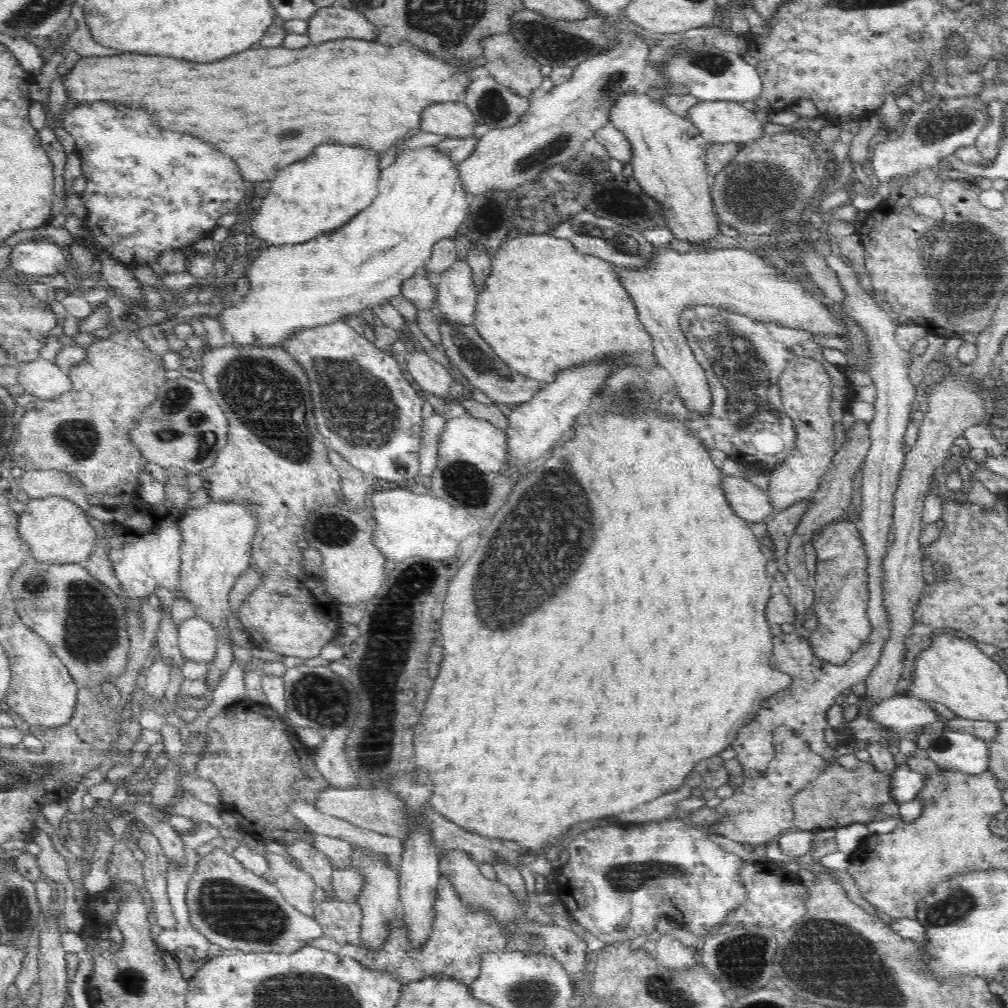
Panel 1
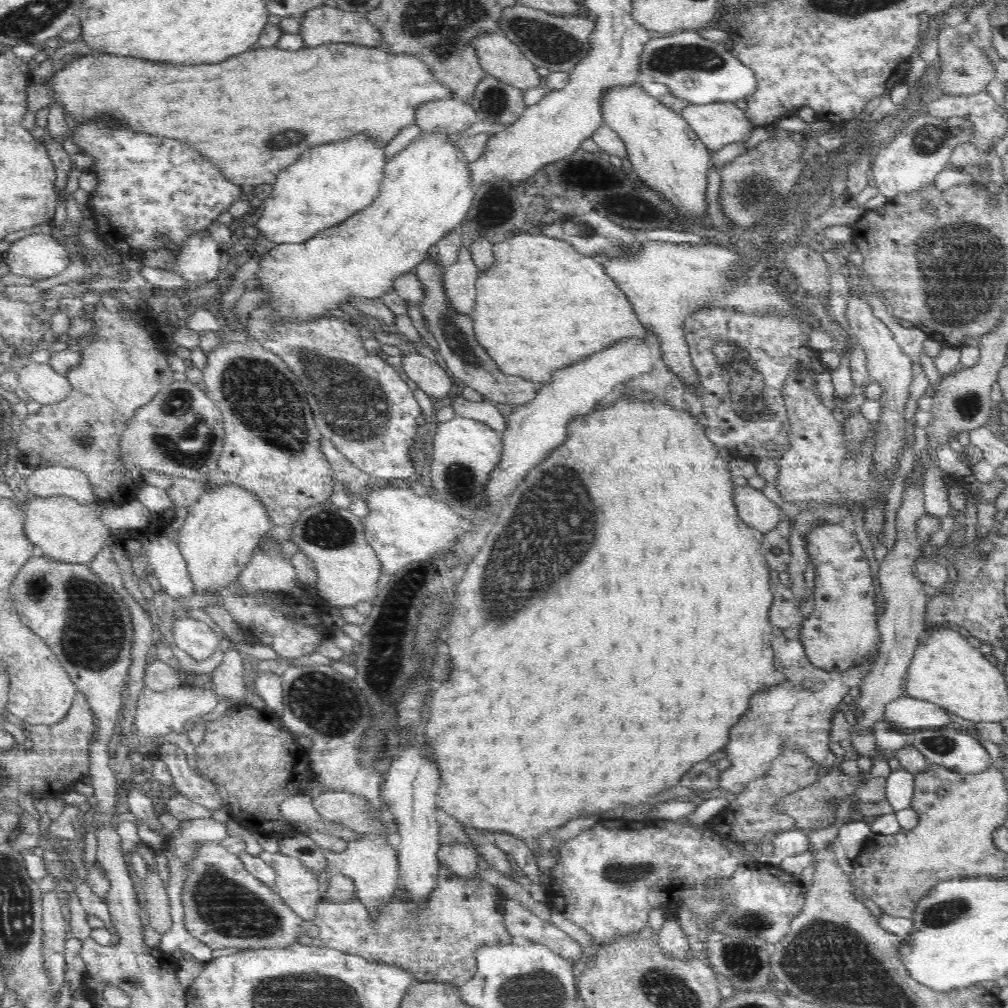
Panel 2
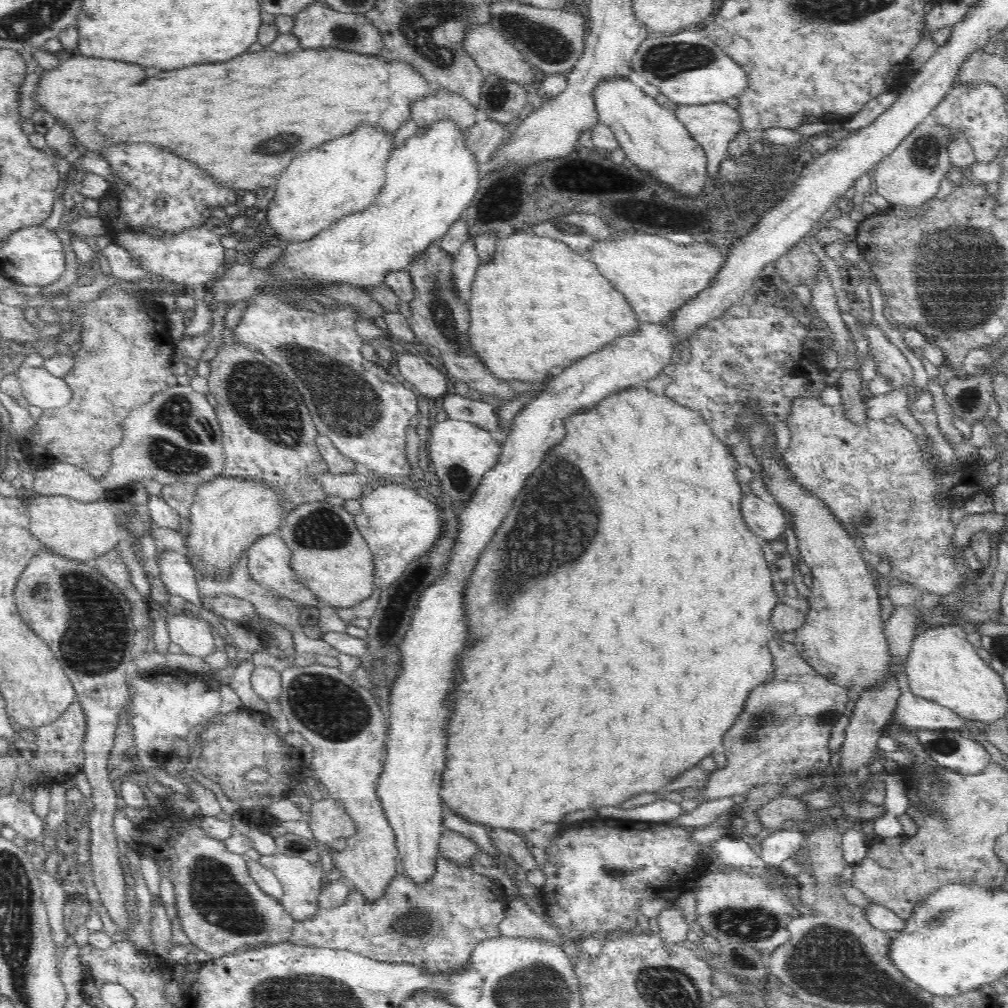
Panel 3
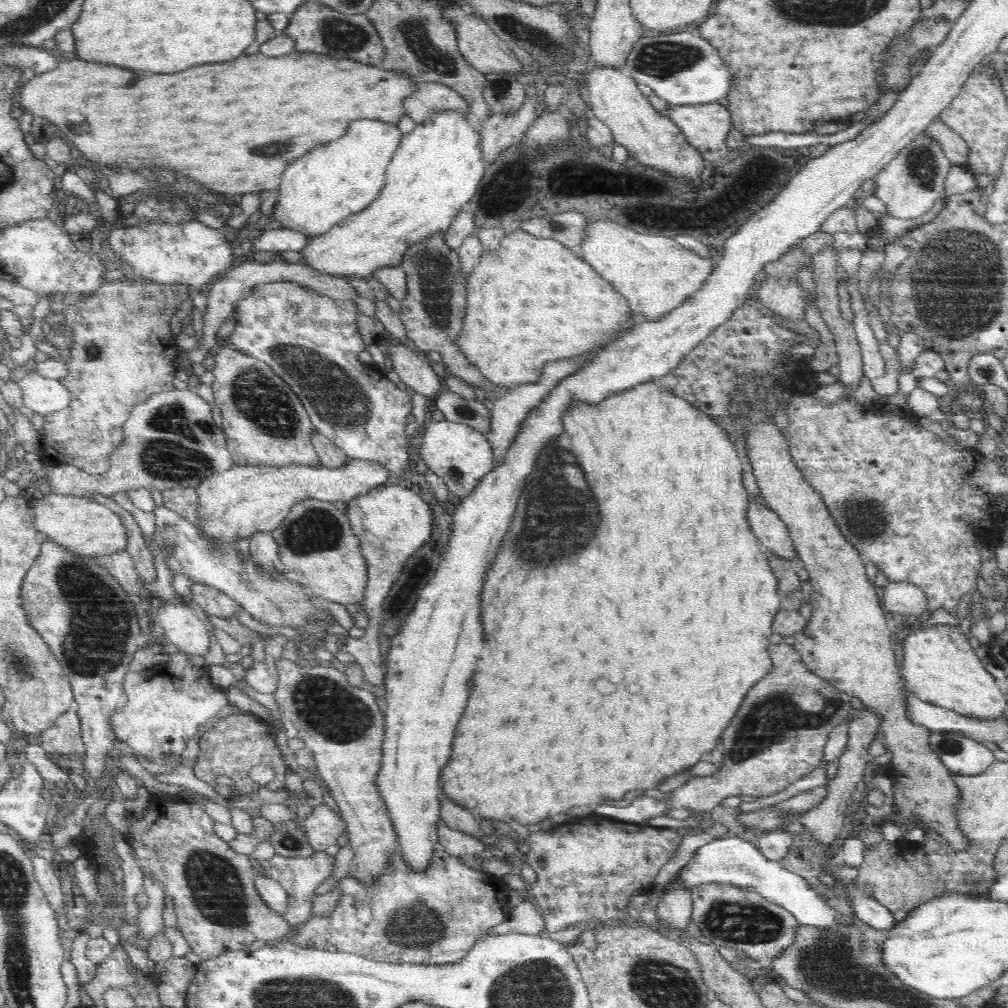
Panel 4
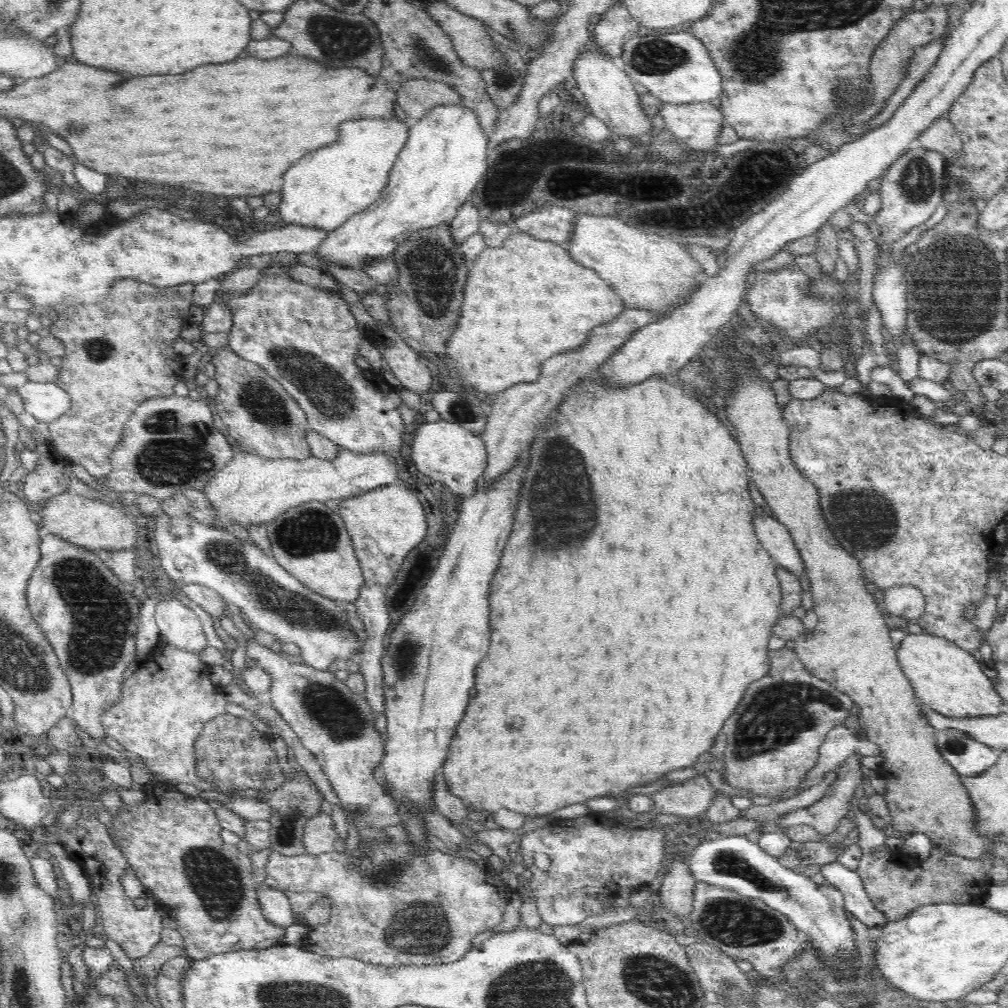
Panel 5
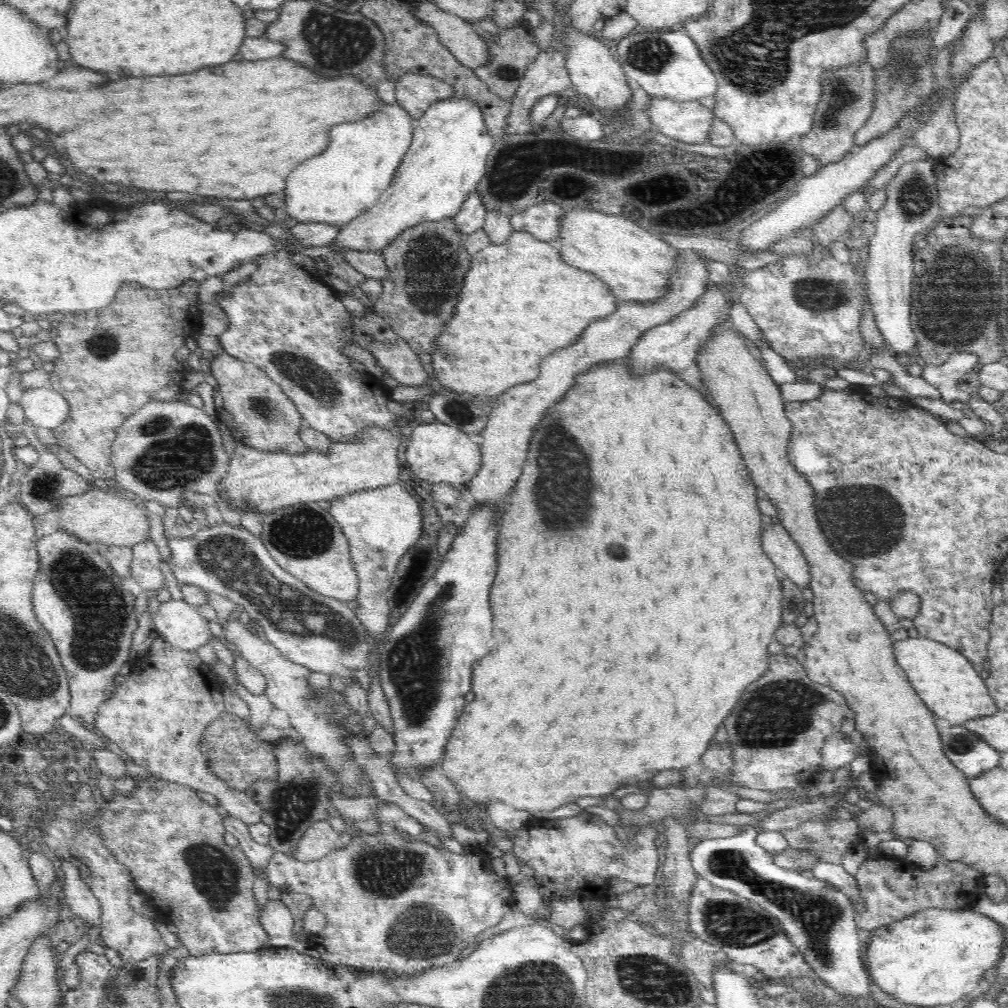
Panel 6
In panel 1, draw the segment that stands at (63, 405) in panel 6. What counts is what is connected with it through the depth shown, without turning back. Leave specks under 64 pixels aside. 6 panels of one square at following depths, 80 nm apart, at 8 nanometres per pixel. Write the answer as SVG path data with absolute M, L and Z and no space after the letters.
M42 358L19 365L19 383L41 402L58 398L73 387L67 371Z

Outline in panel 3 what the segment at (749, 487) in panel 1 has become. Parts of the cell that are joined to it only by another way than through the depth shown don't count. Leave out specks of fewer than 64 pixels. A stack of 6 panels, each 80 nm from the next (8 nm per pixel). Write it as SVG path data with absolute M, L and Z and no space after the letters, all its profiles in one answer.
M746 489L740 506L744 522L760 541L785 540L786 518L778 504L767 497L758 497Z

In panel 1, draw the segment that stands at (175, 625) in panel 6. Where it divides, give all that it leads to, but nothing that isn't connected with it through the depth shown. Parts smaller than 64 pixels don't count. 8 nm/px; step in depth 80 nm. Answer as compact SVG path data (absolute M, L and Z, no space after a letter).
M197 616L184 620L177 627L178 646L184 658L207 663L216 656L216 631Z

